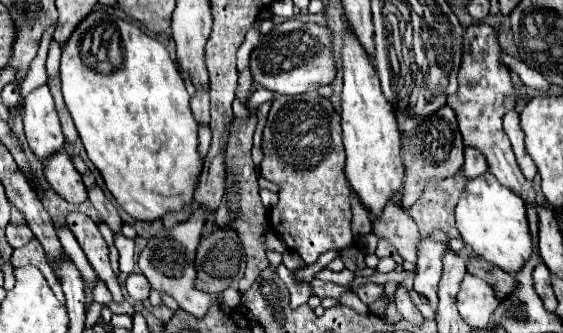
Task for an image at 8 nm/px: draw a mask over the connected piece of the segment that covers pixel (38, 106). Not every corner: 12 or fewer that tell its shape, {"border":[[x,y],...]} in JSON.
{"border":[[47,84],[25,96],[27,144],[41,160],[65,140]]}

